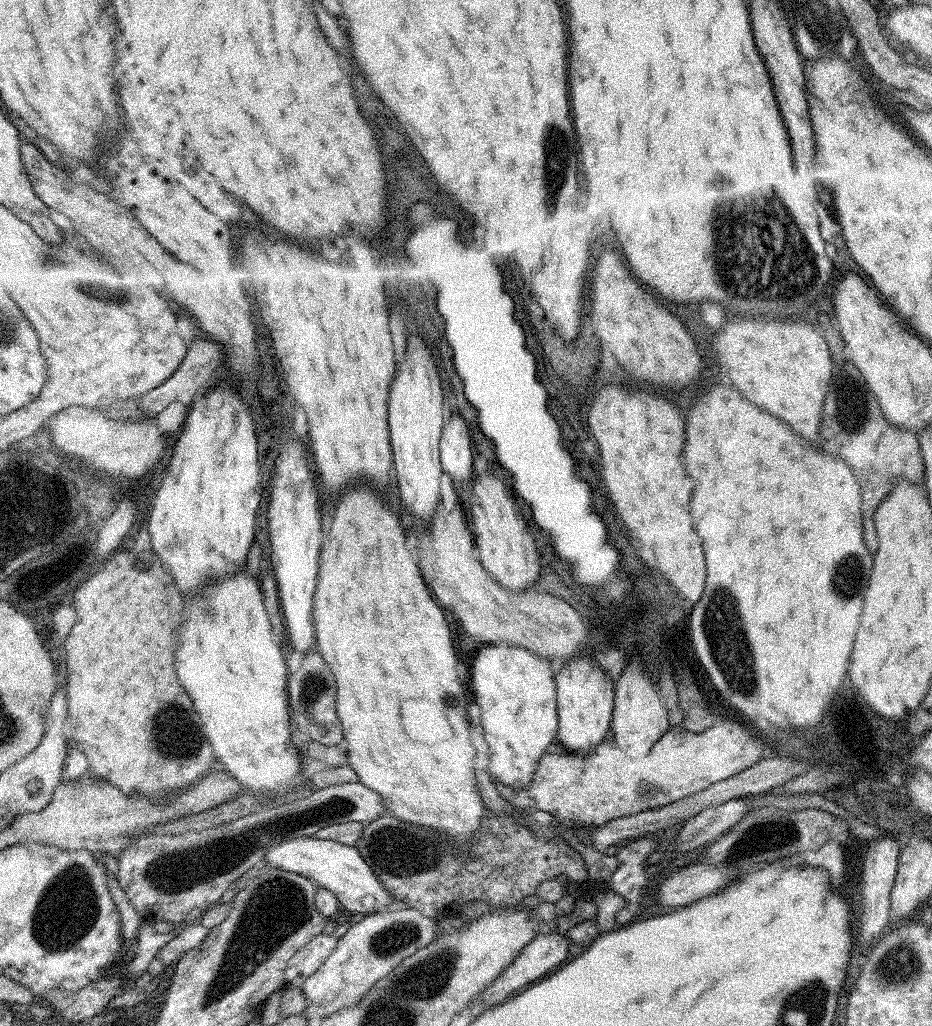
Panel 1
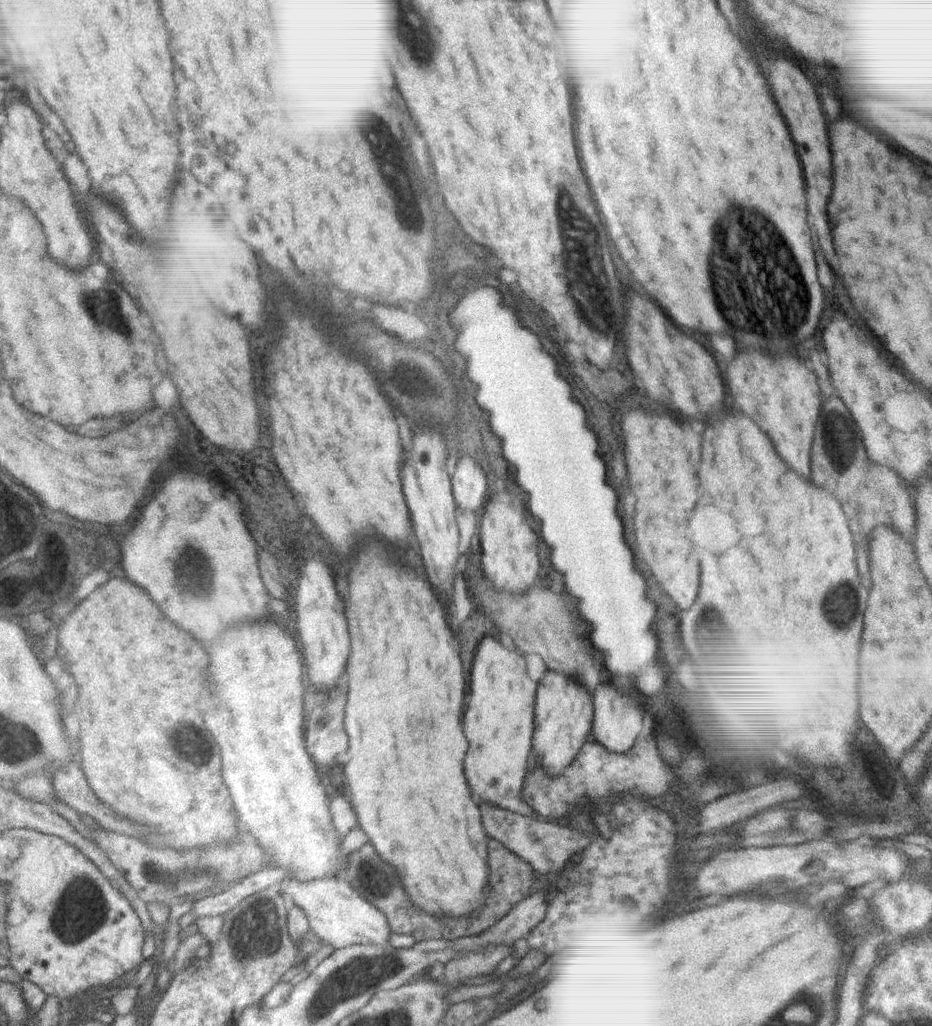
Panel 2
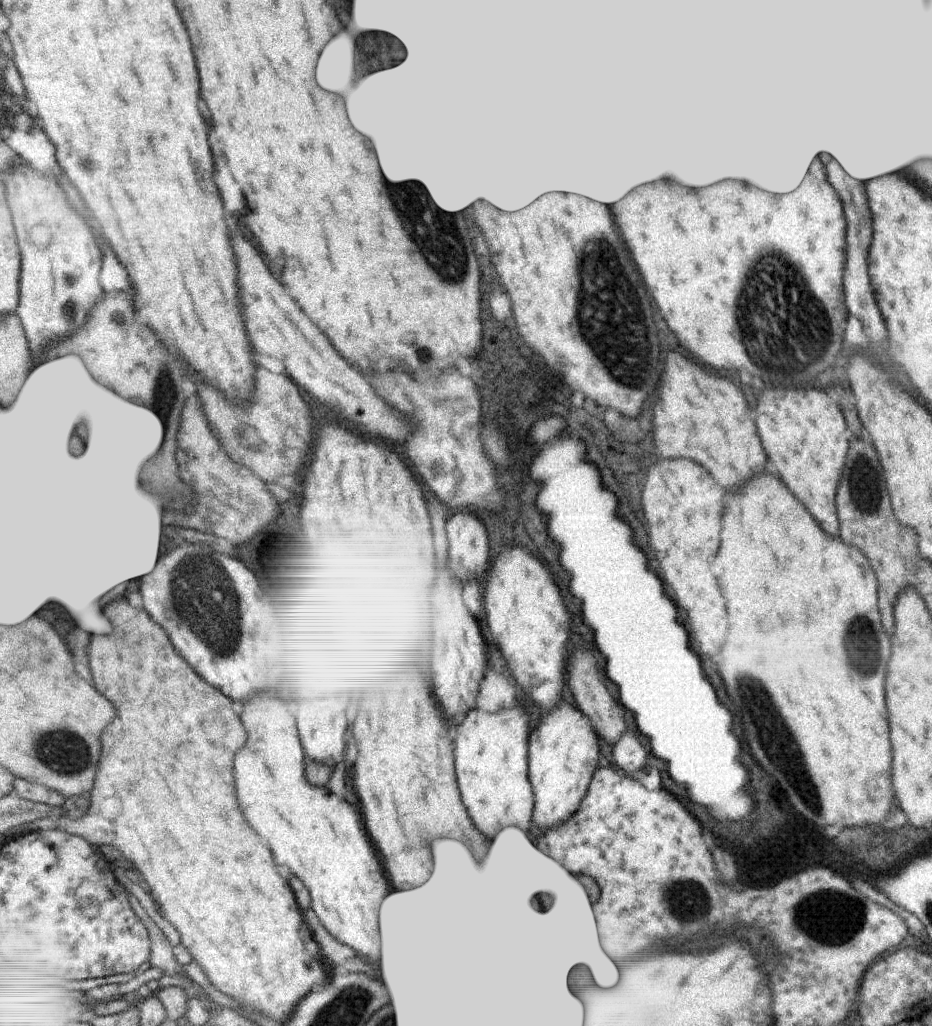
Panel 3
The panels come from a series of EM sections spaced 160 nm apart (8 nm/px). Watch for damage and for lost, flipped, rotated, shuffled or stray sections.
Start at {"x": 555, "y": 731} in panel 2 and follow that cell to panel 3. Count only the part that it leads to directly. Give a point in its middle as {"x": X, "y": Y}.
{"x": 563, "y": 747}

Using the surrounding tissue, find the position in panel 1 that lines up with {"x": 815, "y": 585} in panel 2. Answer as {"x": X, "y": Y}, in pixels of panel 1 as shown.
{"x": 826, "y": 573}

